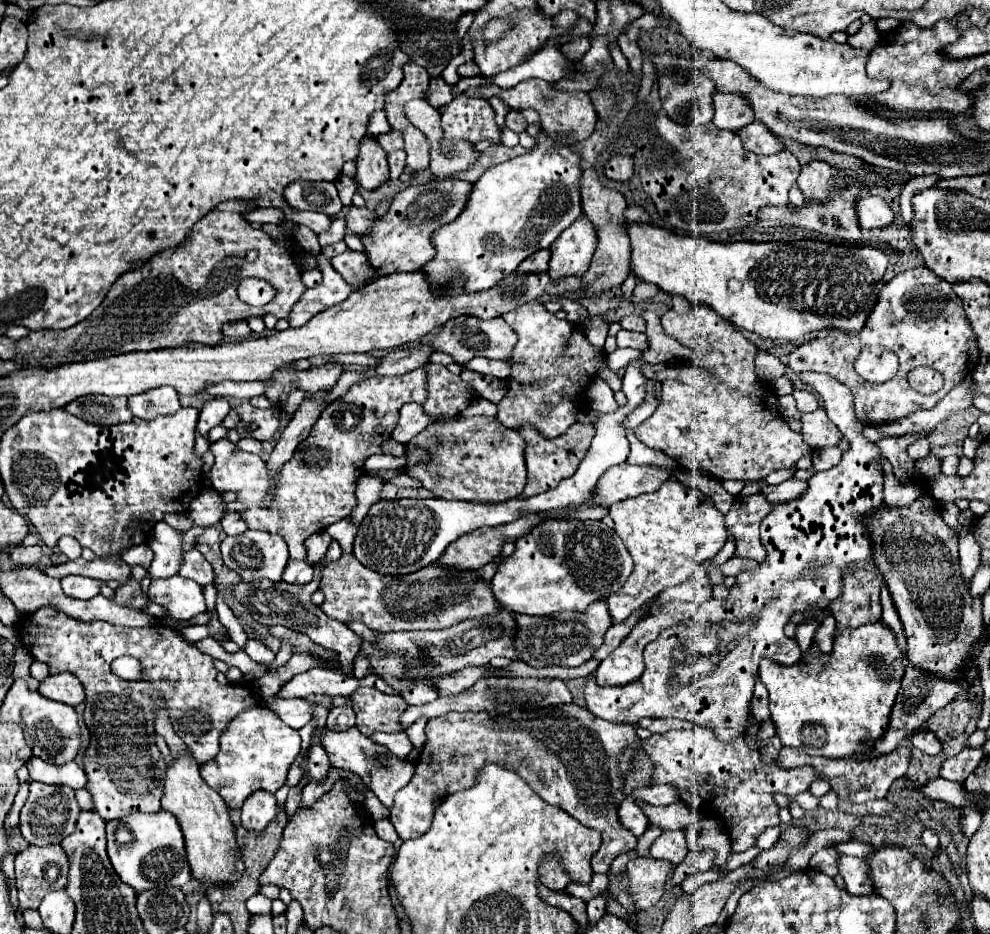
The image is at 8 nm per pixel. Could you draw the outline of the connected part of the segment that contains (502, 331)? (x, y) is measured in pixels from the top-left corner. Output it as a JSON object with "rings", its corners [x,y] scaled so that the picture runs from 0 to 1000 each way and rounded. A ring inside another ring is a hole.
{"rings":[[[463,338],[463,340],[453,343],[432,366],[432,370],[438,377],[455,379],[459,383],[459,388],[463,388],[465,392],[469,392],[471,388],[475,388],[481,381],[507,385],[507,383],[511,383],[517,377],[519,368],[521,368],[521,358],[507,340],[485,343],[481,338]]]}

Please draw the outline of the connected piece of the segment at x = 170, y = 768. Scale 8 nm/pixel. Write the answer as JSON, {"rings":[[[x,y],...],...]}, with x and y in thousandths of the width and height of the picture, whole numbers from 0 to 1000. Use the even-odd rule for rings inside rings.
{"rings":[[[184,805],[174,812],[174,816],[168,820],[164,865],[174,869],[184,884],[186,901],[188,901],[188,916],[192,923],[194,938],[210,940],[212,949],[214,949],[214,944],[234,944],[240,936],[238,925],[244,931],[242,914],[238,914],[236,882],[230,876],[230,863],[204,835],[200,824],[202,824],[202,820],[196,814],[194,805]]]}

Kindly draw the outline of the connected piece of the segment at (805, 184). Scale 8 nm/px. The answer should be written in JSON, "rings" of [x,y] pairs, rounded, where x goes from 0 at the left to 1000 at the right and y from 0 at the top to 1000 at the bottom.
{"rings":[[[820,171],[816,176],[812,176],[808,180],[806,186],[806,199],[812,208],[812,212],[824,212],[824,214],[834,214],[838,203],[836,203],[836,195],[838,191],[842,191],[844,184],[836,173],[830,171]]]}

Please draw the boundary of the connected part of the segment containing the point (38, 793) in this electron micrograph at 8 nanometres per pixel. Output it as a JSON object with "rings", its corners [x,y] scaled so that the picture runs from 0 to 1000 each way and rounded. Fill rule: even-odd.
{"rings":[[[30,837],[30,852],[20,869],[20,891],[26,897],[26,901],[34,906],[48,906],[48,904],[61,904],[63,897],[73,893],[77,887],[81,863],[77,859],[77,850],[71,842],[53,842],[42,837]]]}

